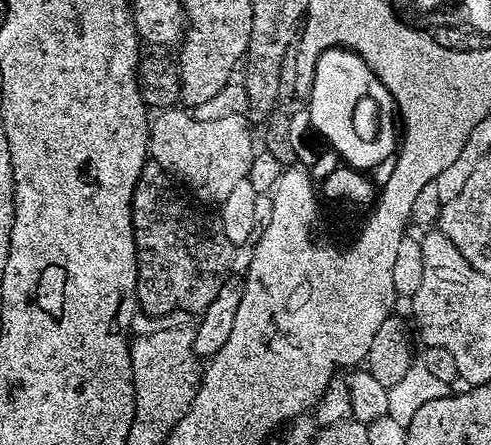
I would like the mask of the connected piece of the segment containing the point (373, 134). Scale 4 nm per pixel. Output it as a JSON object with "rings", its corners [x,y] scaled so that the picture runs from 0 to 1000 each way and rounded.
{"rings":[[[664,110],[646,133],[625,225],[635,285],[690,344],[705,373],[754,384],[802,351],[813,321],[804,225],[723,117]]]}

